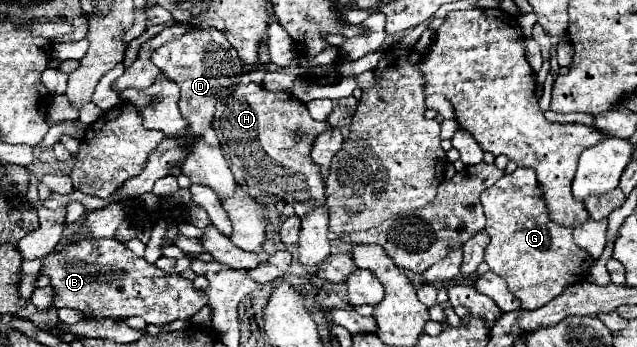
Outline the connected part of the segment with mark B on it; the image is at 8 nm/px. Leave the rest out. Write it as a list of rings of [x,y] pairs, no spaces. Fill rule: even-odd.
[[[112,238],[80,240],[46,254],[40,262],[40,274],[46,274],[54,288],[54,308],[76,308],[84,318],[126,320],[140,316],[148,324],[162,326],[174,320],[188,320],[208,304],[206,292],[194,290],[192,280],[158,270]]]

